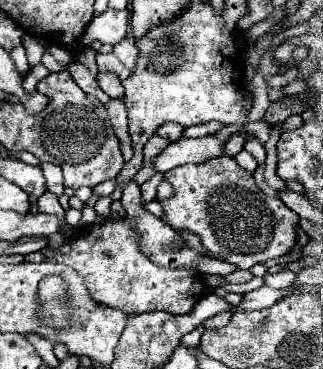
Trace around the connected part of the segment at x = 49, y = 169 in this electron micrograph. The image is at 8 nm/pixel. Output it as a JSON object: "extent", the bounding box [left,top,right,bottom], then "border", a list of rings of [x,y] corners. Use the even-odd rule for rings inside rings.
{"extent":[40,163,64,195],"border":[[[42,163],[40,169],[44,171],[48,191],[54,193],[54,195],[62,195],[64,193],[64,179],[62,179],[62,171],[58,169],[58,165],[54,165],[54,163]]]}

